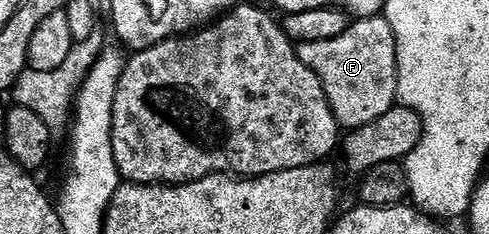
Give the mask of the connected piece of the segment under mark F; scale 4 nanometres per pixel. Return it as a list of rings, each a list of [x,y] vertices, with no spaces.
[[[361,17],[353,22],[345,33],[329,41],[308,41],[298,49],[302,63],[320,77],[337,121],[348,131],[374,123],[398,101],[396,36],[387,17]]]

